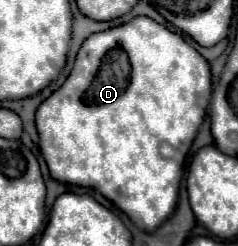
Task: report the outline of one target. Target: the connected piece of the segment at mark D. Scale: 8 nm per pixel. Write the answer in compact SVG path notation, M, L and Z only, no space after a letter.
M138 16L128 24L88 36L66 82L36 112L40 152L50 176L64 184L100 192L128 214L140 230L156 230L176 208L182 168L204 120L210 94L212 78L208 62L182 36L148 16Z

